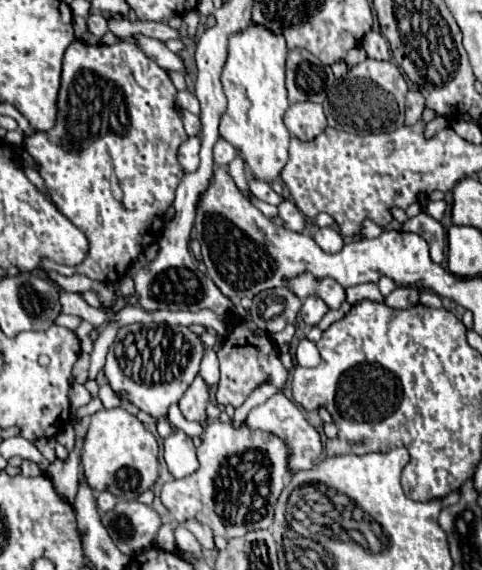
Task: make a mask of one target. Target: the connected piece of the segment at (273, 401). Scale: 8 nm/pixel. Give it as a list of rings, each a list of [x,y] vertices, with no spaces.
[[[277,393],[269,401],[265,401],[263,405],[255,407],[247,417],[247,425],[251,429],[269,431],[269,433],[279,435],[281,439],[287,441],[287,445],[291,447],[291,459],[289,459],[289,469],[291,471],[295,471],[295,469],[311,469],[321,459],[323,445],[321,445],[319,433],[307,423],[307,419],[303,417],[303,411],[291,399],[287,399],[283,393]]]

